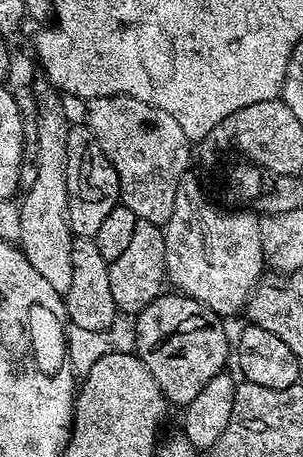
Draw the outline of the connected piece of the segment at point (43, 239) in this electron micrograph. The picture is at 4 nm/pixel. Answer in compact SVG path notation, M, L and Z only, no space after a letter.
M38 112L38 128L36 130L36 150L40 159L36 162L36 179L28 190L24 202L19 203L20 219L22 220L22 236L18 243L24 255L46 276L46 280L55 290L64 296L67 295L72 283L72 268L74 253L72 241L74 235L72 225L68 221L68 167L66 165L66 143L70 138L67 125L60 130L52 130L52 120L57 116L50 116L48 112Z

